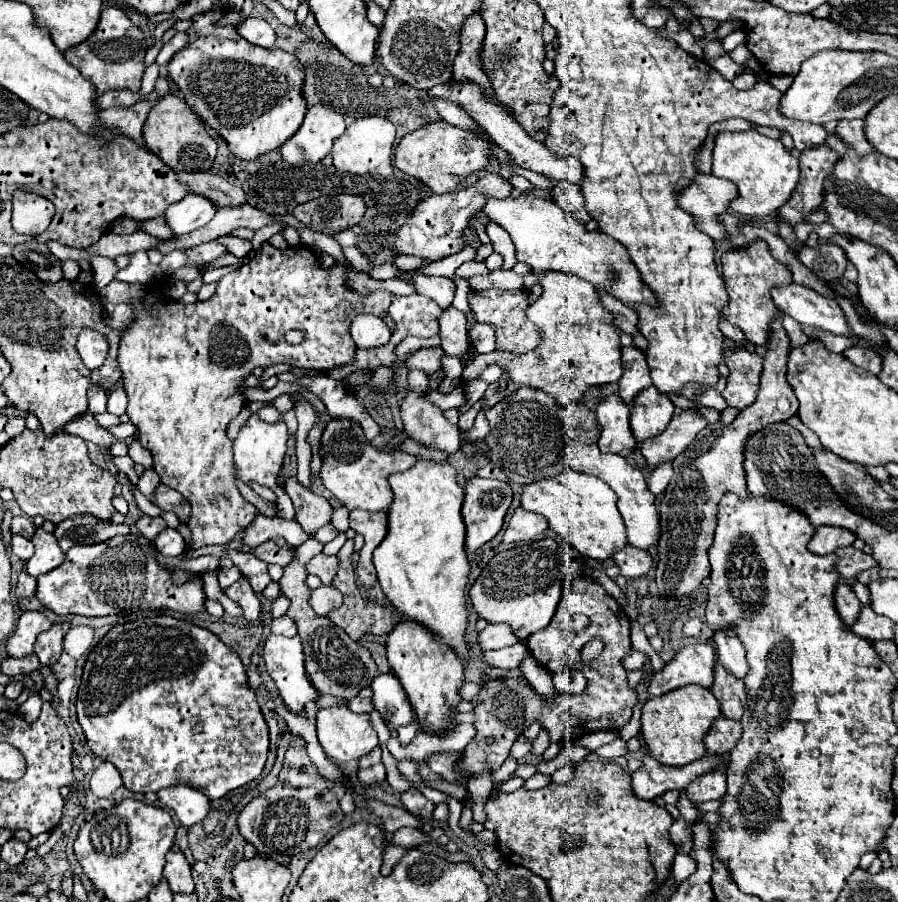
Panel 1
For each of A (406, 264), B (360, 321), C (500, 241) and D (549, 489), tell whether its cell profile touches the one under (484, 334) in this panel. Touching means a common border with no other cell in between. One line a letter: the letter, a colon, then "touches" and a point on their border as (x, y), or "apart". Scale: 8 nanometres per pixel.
A: apart
B: apart
C: apart
D: apart

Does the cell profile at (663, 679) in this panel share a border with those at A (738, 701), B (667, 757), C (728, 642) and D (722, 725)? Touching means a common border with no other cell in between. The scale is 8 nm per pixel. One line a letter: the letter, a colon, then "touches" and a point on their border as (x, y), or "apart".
A: touches (714, 675)
B: touches (678, 687)
C: touches (715, 651)
D: apart

